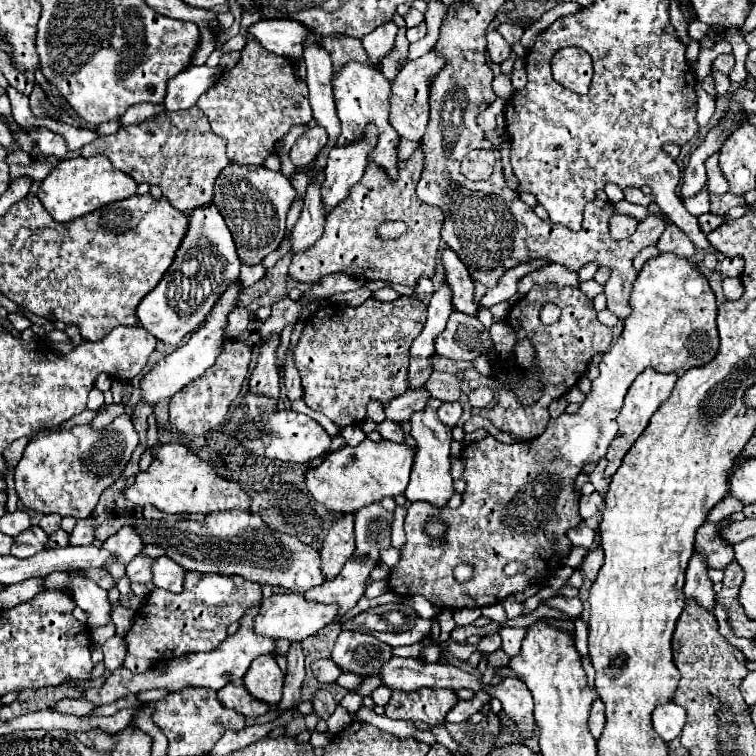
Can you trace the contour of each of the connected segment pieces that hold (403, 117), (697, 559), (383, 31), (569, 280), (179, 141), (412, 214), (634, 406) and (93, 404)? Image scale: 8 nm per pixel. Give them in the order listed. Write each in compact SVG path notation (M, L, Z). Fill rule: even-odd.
M431 49L427 55L415 61L409 61L395 77L391 99L389 99L391 103L389 123L401 137L411 139L411 141L421 141L427 121L429 121L429 83L443 69L443 65L445 65L445 59L439 53L435 53L435 49Z
M693 553L693 557L689 559L689 567L687 567L687 577L685 577L685 597L693 597L699 605L703 605L705 609L713 611L713 603L715 603L715 591L713 591L713 583L707 575L707 561L705 557L701 557L701 553Z
M385 23L381 27L377 27L373 33L365 35L361 41L365 45L367 57L373 65L379 65L383 61L383 57L395 47L395 35L397 35L397 25L395 23Z
M553 263L551 267L543 267L535 273L529 273L527 277L523 277L519 281L519 293L527 295L533 285L549 285L549 283L557 283L557 287L565 287L565 285L579 287L581 281L579 281L579 275L571 273L565 265Z
M197 105L181 113L163 111L143 123L121 127L115 135L99 137L81 147L81 155L105 155L115 169L121 169L137 183L161 185L163 195L185 213L211 203L213 185L229 165L223 137L211 131L207 115Z
M421 145L419 149L407 159L407 161L397 161L397 179L391 179L383 169L379 169L377 163L369 163L365 169L365 175L361 177L361 181L357 181L353 185L353 189L349 189L349 195L335 205L329 211L327 217L327 225L323 235L319 237L317 243L313 243L313 247L295 253L289 265L289 277L299 281L299 283L319 283L325 275L331 273L347 273L359 279L381 279L381 281L389 281L389 283L399 283L399 285L407 285L413 287L417 285L417 281L421 277L433 277L435 275L435 267L437 267L437 253L439 253L439 243L441 243L441 227L443 227L443 211L439 207L433 205L425 205L417 193L417 181L419 175L423 171L423 151ZM385 221L405 221L407 223L407 231L397 237L395 241L383 241L377 235L377 227Z
M645 369L641 375L637 375L637 379L633 381L633 385L629 387L629 393L625 397L625 405L617 417L617 425L619 425L619 431L613 439L613 443L609 445L607 449L607 469L605 469L605 477L613 477L615 471L619 469L623 457L627 455L627 451L633 447L633 443L637 441L637 437L645 431L645 427L649 425L649 419L651 415L659 409L659 405L669 397L669 393L673 391L673 385L677 381L677 375L675 373L659 373L655 369Z
M94 387L88 395L86 408L89 410L97 410L104 404L105 402L104 402L103 392Z

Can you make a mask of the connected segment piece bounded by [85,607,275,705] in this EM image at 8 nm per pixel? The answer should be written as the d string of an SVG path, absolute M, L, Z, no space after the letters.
M251 607L243 613L243 617L239 619L239 629L235 635L227 637L219 647L215 647L213 651L207 653L193 653L193 655L185 655L179 659L173 659L167 663L165 671L159 669L147 669L145 673L131 673L125 667L119 667L117 671L113 671L113 675L105 681L105 685L101 689L85 689L85 699L93 701L95 705L105 705L105 703L113 703L129 693L141 693L147 689L167 689L167 691L181 691L185 687L207 687L207 689L221 689L225 687L229 681L233 679L241 679L245 675L245 671L249 669L251 661L259 655L267 655L273 653L273 639L265 639L261 635L257 635L253 631L253 619L257 617L259 607Z

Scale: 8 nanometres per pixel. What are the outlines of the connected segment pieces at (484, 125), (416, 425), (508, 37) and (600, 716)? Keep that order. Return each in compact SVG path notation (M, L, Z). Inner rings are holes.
M497 99L495 103L491 103L491 105L477 117L477 123L479 123L479 127L481 127L483 131L493 131L493 129L497 127L495 117L497 117L497 113L503 111L503 105L505 105L505 101L503 101L503 99Z
M429 399L429 405L421 411L415 413L411 417L411 435L417 441L417 455L415 455L415 465L411 471L411 481L405 489L405 497L407 501L415 503L415 501L425 501L429 505L433 505L435 509L445 509L447 501L451 499L451 495L455 493L453 487L453 479L451 479L451 427L443 425L437 417L437 409L439 409L441 401L437 399Z
M501 23L497 31L509 45L515 45L523 35L523 29L519 25L511 25L511 23Z
M597 699L593 703L593 709L591 709L591 715L589 715L589 731L595 739L601 737L601 731L603 731L603 725L605 725L605 707L603 707L603 701Z

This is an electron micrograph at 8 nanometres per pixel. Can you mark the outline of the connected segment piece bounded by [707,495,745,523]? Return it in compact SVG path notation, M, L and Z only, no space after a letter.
M727 495L721 503L717 503L717 505L711 509L707 521L715 521L715 523L717 523L717 521L723 521L725 517L729 517L729 515L733 515L733 513L743 511L743 507L745 507L745 505L743 505L739 499Z

